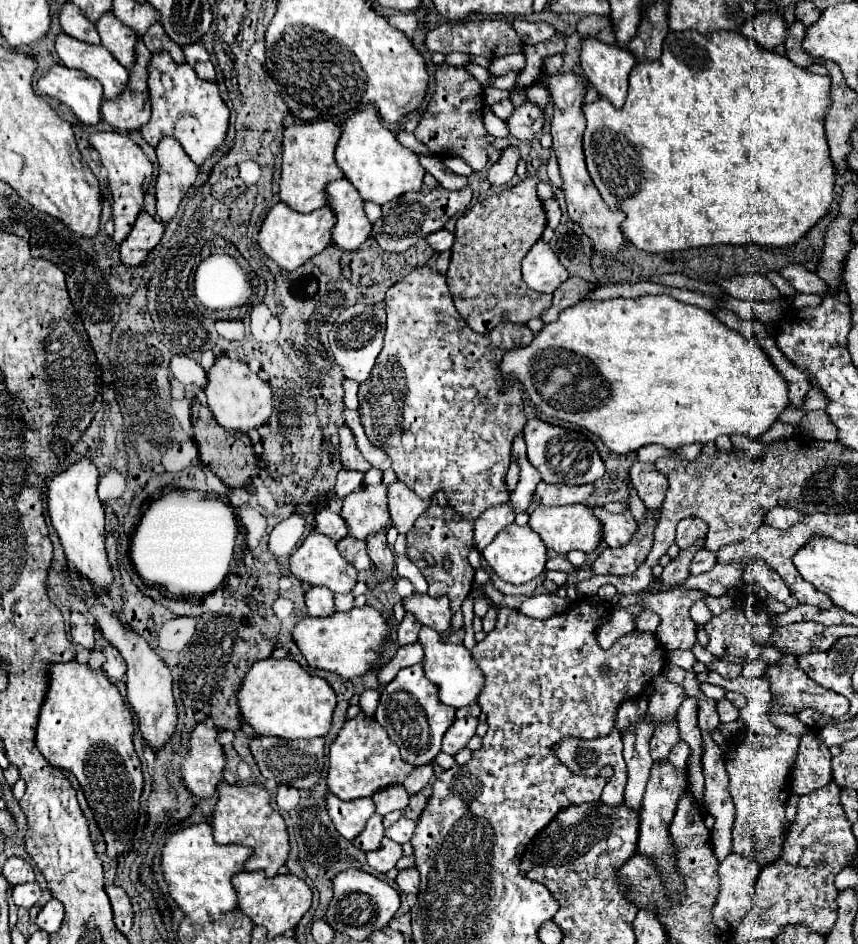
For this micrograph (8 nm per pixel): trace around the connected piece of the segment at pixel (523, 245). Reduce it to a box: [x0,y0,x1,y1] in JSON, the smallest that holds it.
[447,176,551,334]

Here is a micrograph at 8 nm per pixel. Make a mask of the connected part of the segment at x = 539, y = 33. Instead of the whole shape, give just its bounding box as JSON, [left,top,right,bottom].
[511,20,555,44]

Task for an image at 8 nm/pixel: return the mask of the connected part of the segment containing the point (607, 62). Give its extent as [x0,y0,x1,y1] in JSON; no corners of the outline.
[581,36,635,108]

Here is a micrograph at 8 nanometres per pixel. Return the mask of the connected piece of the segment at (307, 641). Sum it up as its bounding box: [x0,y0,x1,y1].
[293,606,389,678]

